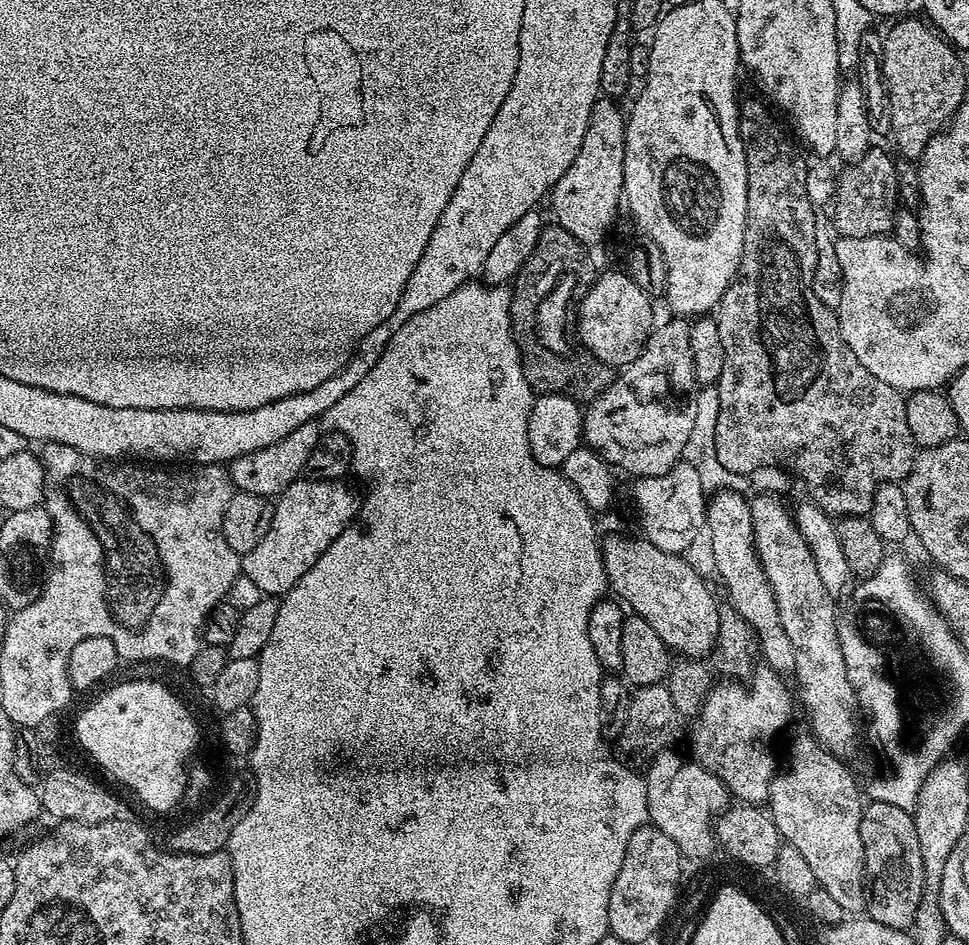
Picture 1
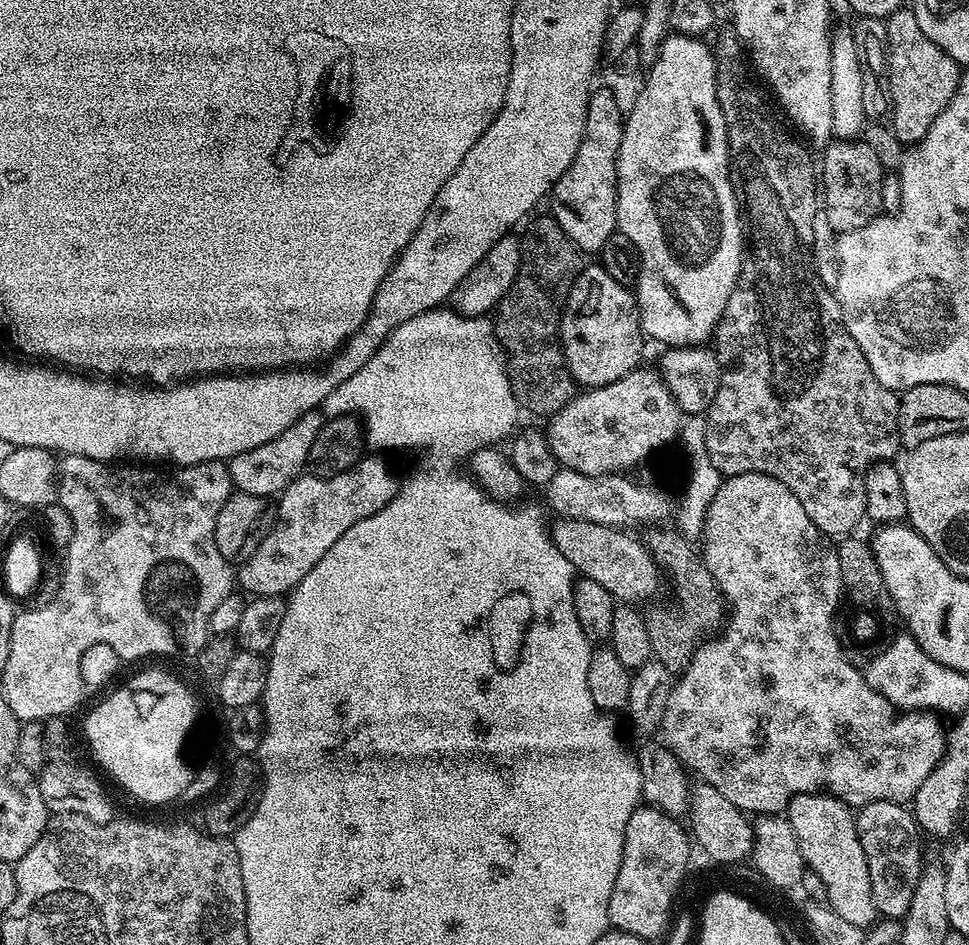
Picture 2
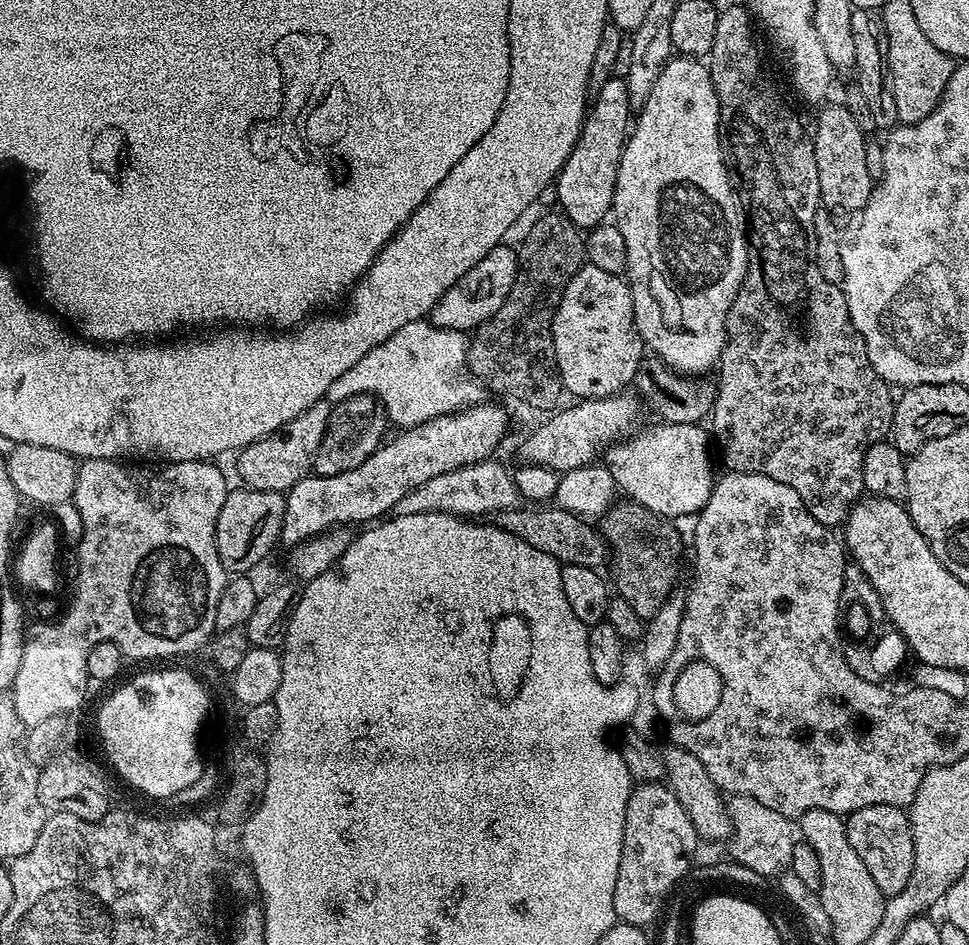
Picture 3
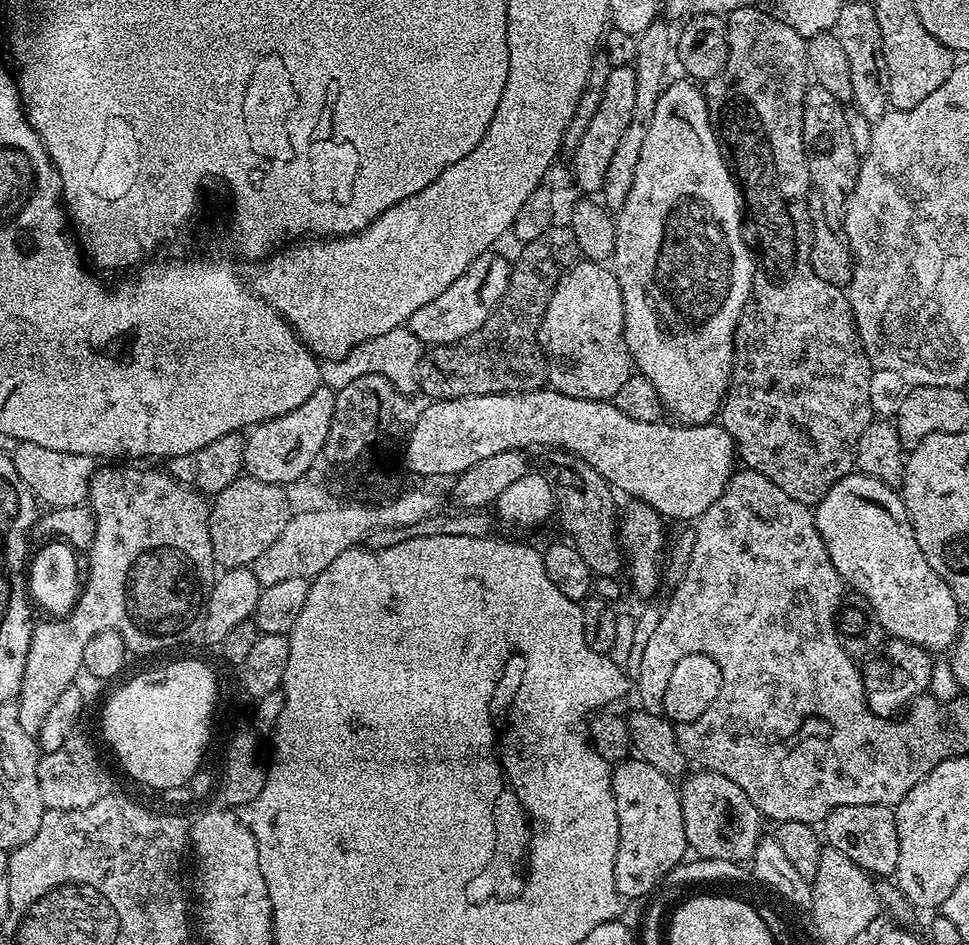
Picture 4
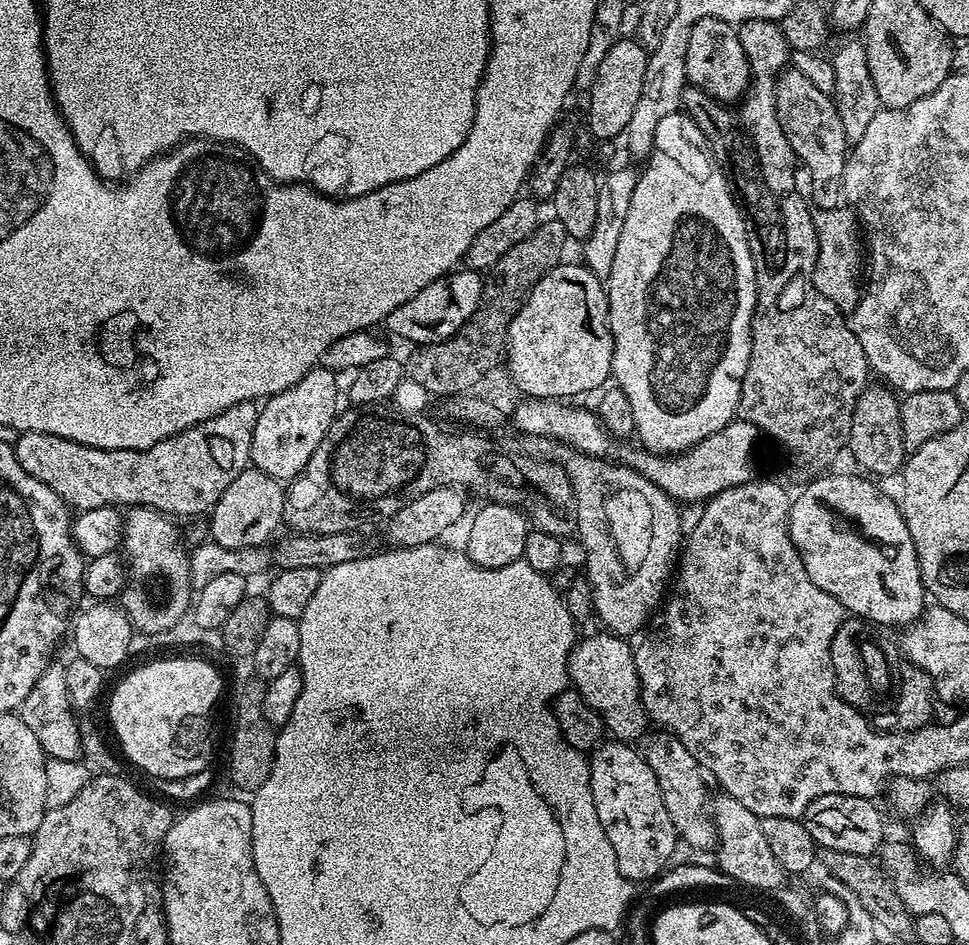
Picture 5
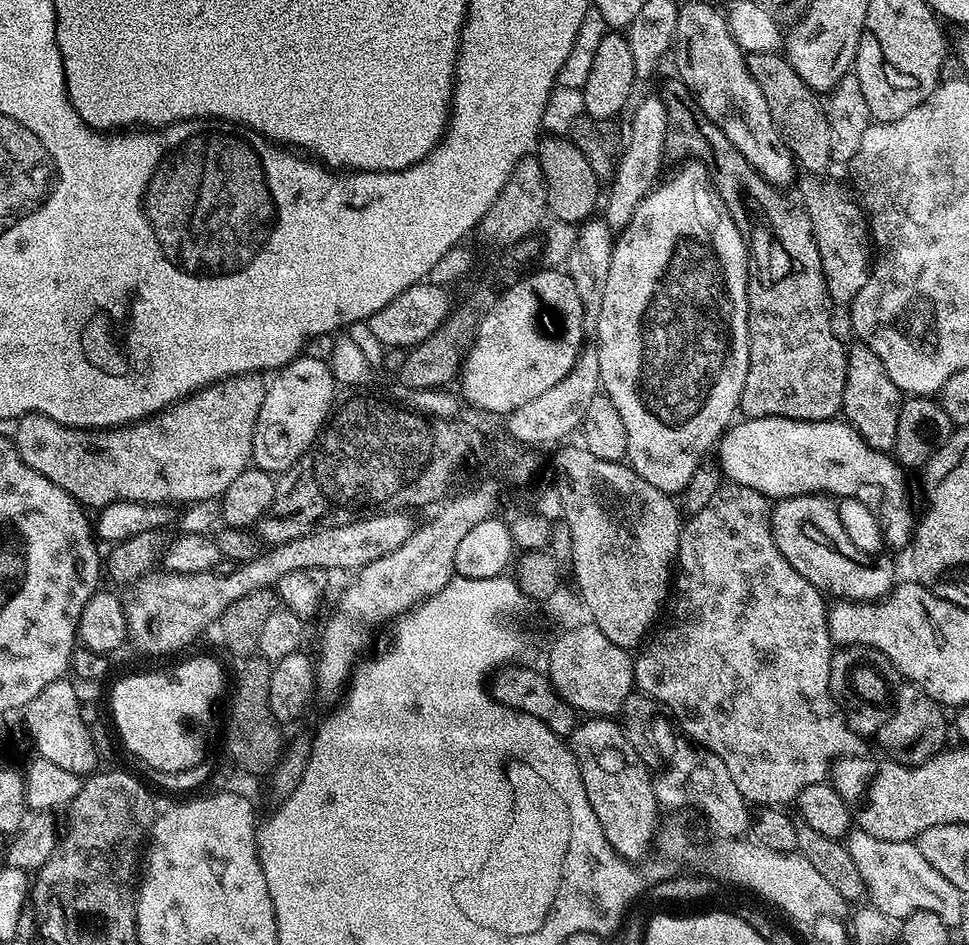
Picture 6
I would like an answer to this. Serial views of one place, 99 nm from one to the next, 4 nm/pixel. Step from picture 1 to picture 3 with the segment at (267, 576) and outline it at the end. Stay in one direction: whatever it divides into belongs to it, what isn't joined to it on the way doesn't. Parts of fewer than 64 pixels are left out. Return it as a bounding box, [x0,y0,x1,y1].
[279,402,508,546]

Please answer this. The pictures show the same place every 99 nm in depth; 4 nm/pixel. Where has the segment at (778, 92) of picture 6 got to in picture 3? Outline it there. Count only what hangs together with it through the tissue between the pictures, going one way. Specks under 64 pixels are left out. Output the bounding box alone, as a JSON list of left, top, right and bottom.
[810,103,874,214]

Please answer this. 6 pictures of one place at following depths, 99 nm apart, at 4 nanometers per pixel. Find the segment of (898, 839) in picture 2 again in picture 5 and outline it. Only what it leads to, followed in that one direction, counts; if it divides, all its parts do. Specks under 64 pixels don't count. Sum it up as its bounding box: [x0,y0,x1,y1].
[802,794,886,858]

